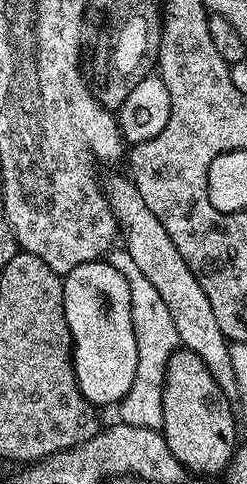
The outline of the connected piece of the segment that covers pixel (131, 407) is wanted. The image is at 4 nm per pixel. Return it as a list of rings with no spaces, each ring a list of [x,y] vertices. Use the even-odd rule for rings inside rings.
[[[126,250],[109,251],[106,259],[126,278],[130,286],[130,318],[134,326],[134,334],[138,342],[138,366],[134,370],[134,382],[130,382],[130,390],[118,405],[119,423],[130,426],[146,426],[162,429],[162,390],[164,389],[164,367],[180,344],[178,334],[174,330],[174,321],[170,319],[170,310],[166,310],[166,302],[162,302],[150,278],[138,270],[134,258]]]

